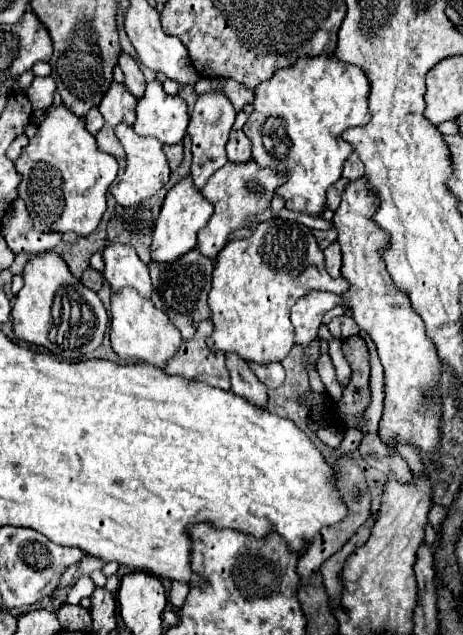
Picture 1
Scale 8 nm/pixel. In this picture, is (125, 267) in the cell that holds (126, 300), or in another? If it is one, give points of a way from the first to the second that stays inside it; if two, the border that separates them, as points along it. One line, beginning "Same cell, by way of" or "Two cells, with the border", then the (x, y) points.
Two cells, with the border (112, 293), (119, 293), (119, 291), (122, 291), (125, 288), (129, 288), (137, 290), (137, 293), (140, 294), (141, 297), (150, 299)

